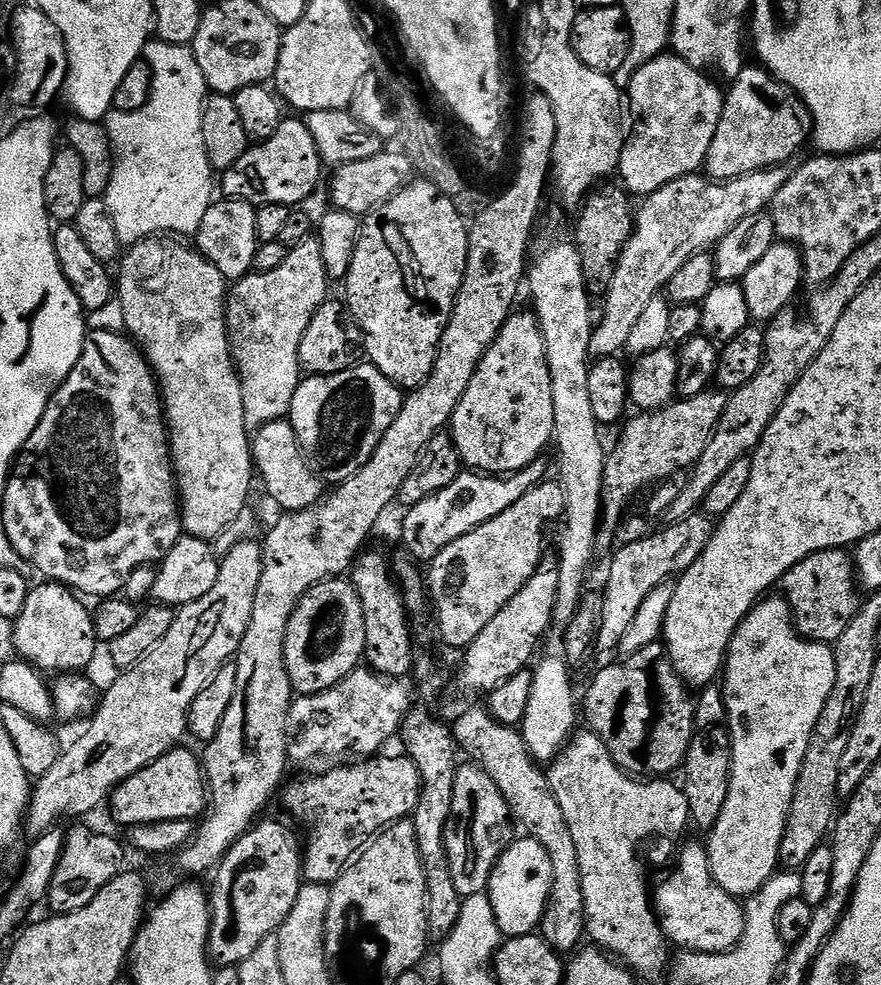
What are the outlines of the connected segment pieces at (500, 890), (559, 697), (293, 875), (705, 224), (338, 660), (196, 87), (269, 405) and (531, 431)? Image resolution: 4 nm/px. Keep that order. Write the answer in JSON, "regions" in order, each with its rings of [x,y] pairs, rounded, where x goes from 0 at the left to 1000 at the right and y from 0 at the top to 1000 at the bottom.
{"regions":[[[[603,851],[582,852],[568,868],[554,896],[553,910],[560,918],[561,932],[573,951],[603,950],[612,943],[620,924],[620,916],[627,898],[624,867],[612,855]]],[[[639,665],[622,666],[611,674],[604,682],[602,717],[597,717],[593,746],[610,774],[625,774],[645,754],[655,738],[653,735],[654,723],[656,727],[656,707],[649,704],[649,686],[645,683],[647,675]]],[[[300,832],[286,838],[262,863],[254,868],[244,882],[245,894],[238,901],[238,921],[241,939],[236,949],[236,969],[242,980],[251,983],[267,983],[288,964],[293,964],[303,949],[314,947],[329,924],[334,924],[334,912],[343,896],[343,853],[336,850],[330,836],[321,837],[318,832]]],[[[890,169],[867,171],[816,185],[809,185],[799,177],[787,177],[770,181],[734,200],[721,216],[717,240],[690,288],[686,321],[671,339],[669,362],[678,365],[703,360],[712,352],[716,336],[737,318],[738,309],[745,298],[757,291],[760,282],[765,282],[781,264],[789,264],[799,258],[795,256],[815,249],[838,225],[868,214],[896,178],[896,172]]],[[[390,587],[356,594],[331,620],[322,649],[322,671],[333,704],[351,707],[375,701],[410,677],[414,656],[415,631],[403,595]]],[[[180,39],[169,40],[165,45],[162,60],[168,61],[173,68],[173,94],[169,95],[168,103],[151,114],[128,112],[120,119],[123,139],[127,145],[127,180],[116,202],[125,213],[125,221],[129,221],[129,234],[134,234],[134,242],[141,250],[183,238],[217,241],[229,221],[234,221],[234,213],[243,205],[243,172],[236,163],[234,148],[229,144],[232,103],[238,96],[229,67],[225,67],[217,48],[190,45]]],[[[351,242],[343,245],[338,250],[334,250],[327,254],[325,266],[320,266],[320,270],[316,270],[316,274],[306,274],[305,276],[287,275],[285,278],[276,280],[272,284],[267,285],[262,289],[261,295],[257,302],[257,320],[259,322],[259,349],[263,353],[263,365],[268,369],[268,379],[272,382],[272,391],[275,392],[275,412],[277,413],[277,423],[279,424],[279,432],[283,437],[296,435],[299,430],[305,430],[312,426],[321,426],[331,417],[331,405],[338,396],[343,385],[343,375],[341,373],[341,364],[338,363],[338,351],[343,351],[343,339],[347,339],[347,331],[352,331],[352,323],[356,323],[356,319],[373,304],[372,297],[375,285],[370,278],[370,272],[365,266],[365,254],[363,253],[362,243]]],[[[582,316],[570,331],[563,346],[545,364],[545,370],[538,376],[538,384],[533,384],[533,392],[529,392],[529,400],[524,400],[524,408],[520,408],[511,427],[513,447],[518,451],[523,468],[532,476],[546,481],[590,479],[605,471],[614,462],[613,458],[621,451],[623,454],[629,447],[629,400],[613,327],[607,316],[590,316]]]]}

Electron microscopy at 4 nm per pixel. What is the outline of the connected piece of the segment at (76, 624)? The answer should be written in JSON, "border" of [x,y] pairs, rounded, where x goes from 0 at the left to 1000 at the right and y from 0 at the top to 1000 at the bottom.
{"border":[[[62,591],[45,592],[50,593],[33,596],[30,615],[25,615],[25,623],[16,630],[18,643],[14,646],[14,654],[18,657],[17,665],[51,683],[90,683],[108,668],[111,657],[104,621],[83,598]]]}

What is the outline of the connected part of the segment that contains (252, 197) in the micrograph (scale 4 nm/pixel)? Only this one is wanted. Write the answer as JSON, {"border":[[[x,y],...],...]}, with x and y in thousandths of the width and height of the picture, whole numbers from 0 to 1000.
{"border":[[[319,121],[314,134],[304,142],[287,145],[280,154],[276,154],[252,177],[254,183],[255,200],[264,203],[277,203],[280,207],[326,207],[328,209],[341,209],[344,203],[354,199],[354,194],[363,185],[363,171],[365,163],[363,153],[352,136],[348,125],[344,121],[327,122]]]}

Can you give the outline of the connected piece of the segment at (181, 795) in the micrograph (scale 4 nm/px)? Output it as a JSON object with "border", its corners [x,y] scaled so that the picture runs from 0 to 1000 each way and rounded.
{"border":[[[210,757],[194,759],[184,770],[170,778],[157,782],[148,790],[137,794],[125,807],[127,828],[136,837],[153,839],[193,835],[194,832],[217,832],[230,829],[236,814],[236,801],[232,791],[228,773]]]}

